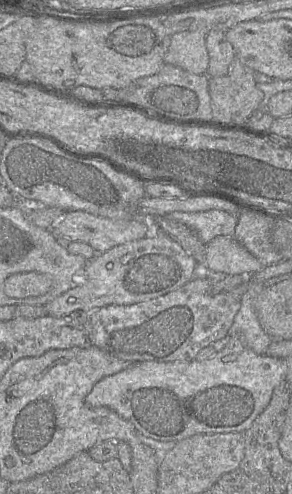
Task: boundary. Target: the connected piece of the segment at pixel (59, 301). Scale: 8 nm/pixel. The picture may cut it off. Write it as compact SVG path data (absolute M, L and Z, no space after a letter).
M160 231L115 246L88 261L77 287L46 304L47 315L64 317L75 311L90 311L108 305L131 305L174 291L200 274L195 258L174 239Z

